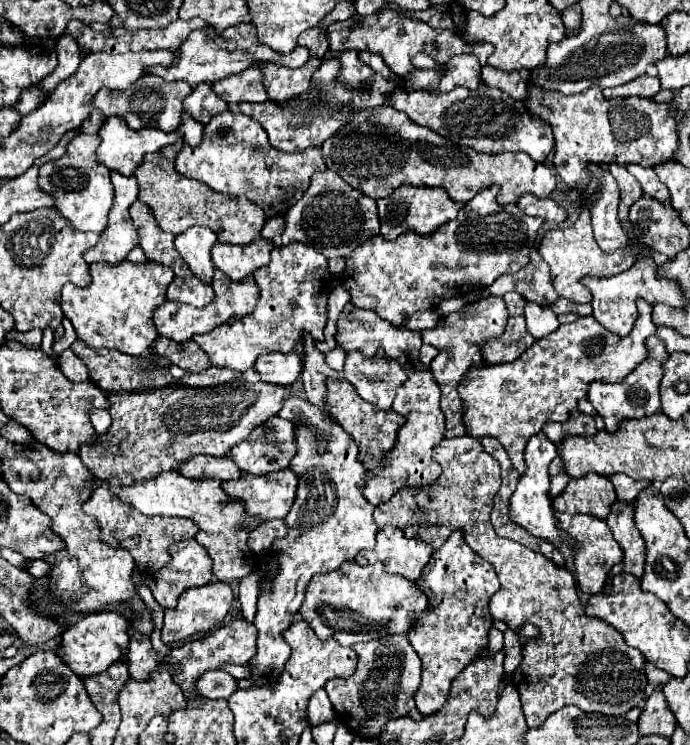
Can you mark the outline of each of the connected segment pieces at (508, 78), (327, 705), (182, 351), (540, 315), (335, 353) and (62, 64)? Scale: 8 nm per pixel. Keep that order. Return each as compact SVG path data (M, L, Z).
M483 68L483 82L495 88L501 88L515 100L524 100L528 93L528 84L519 72L499 72L495 68Z
M321 688L313 694L313 698L309 698L309 706L307 706L307 716L309 716L309 724L317 726L323 722L333 722L337 720L335 710L327 698L327 692Z
M159 336L149 346L149 350L169 358L171 364L177 364L179 368L183 368L187 372L193 372L193 374L205 372L207 368L211 368L209 356L193 340L187 340L187 342L169 342L169 338L161 338Z
M531 302L525 304L525 322L527 332L533 338L545 338L559 328L557 314L551 310L551 306L537 306Z
M335 348L331 352L325 354L325 360L327 360L327 366L331 366L333 370L343 370L343 362L345 362L345 352L341 348Z
M63 34L63 36L57 40L55 52L57 52L59 64L57 64L55 72L49 74L49 76L41 82L41 92L45 92L45 98L55 90L55 86L57 86L61 80L69 78L69 76L77 70L77 66L81 64L77 42L73 42L73 38L69 38L69 34Z

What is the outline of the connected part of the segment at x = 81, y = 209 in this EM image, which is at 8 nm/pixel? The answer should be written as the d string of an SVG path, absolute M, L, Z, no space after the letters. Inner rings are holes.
M79 134L71 140L67 146L67 152L63 158L55 162L47 162L39 170L39 186L53 194L55 208L61 216L65 216L77 230L81 232L97 232L101 234L105 230L107 214L113 204L113 184L111 184L111 170L107 166L101 166L97 162L97 146L101 144L99 134Z

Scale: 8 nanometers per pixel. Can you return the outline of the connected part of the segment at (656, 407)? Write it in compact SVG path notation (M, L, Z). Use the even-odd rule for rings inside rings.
M659 336L647 338L647 348L649 356L645 362L641 362L629 376L625 376L617 384L605 384L605 382L593 382L589 388L587 400L593 404L593 408L599 412L599 416L605 422L607 432L617 432L619 424L623 420L631 418L645 418L661 410L661 400L659 400L659 382L663 378L663 364L669 358L669 352Z

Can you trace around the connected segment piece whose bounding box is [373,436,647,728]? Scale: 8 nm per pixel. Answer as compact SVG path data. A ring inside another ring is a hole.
M469 436L449 438L449 440L445 438L441 442L441 448L443 448L441 478L435 484L425 486L419 492L411 492L411 490L399 492L393 500L385 502L383 506L377 506L373 518L379 524L379 528L383 528L385 524L395 526L395 528L403 530L405 536L421 538L423 542L429 542L433 548L443 546L443 542L449 538L449 534L459 528L459 530L463 530L465 542L469 544L469 548L495 568L501 586L490 598L488 604L491 618L503 620L513 630L519 630L525 624L533 624L541 632L541 638L531 640L523 646L523 660L519 666L521 672L511 674L511 680L521 694L521 704L523 704L523 712L527 718L527 726L537 728L545 722L545 718L549 714L561 710L563 706L571 706L571 704L581 708L583 712L599 712L599 714L613 714L613 716L623 716L631 708L641 706L643 700L647 698L645 696L645 688L647 688L645 656L637 648L627 646L625 640L621 638L621 634L613 626L607 626L605 620L589 618L585 614L585 610L579 602L579 596L577 596L573 574L565 566L557 566L543 554L533 552L533 550L521 546L519 542L499 538L495 534L495 530L489 522L489 512L493 508L493 498L501 486L499 462L491 454L485 452L485 448L481 446L481 442L477 438L469 438Z

